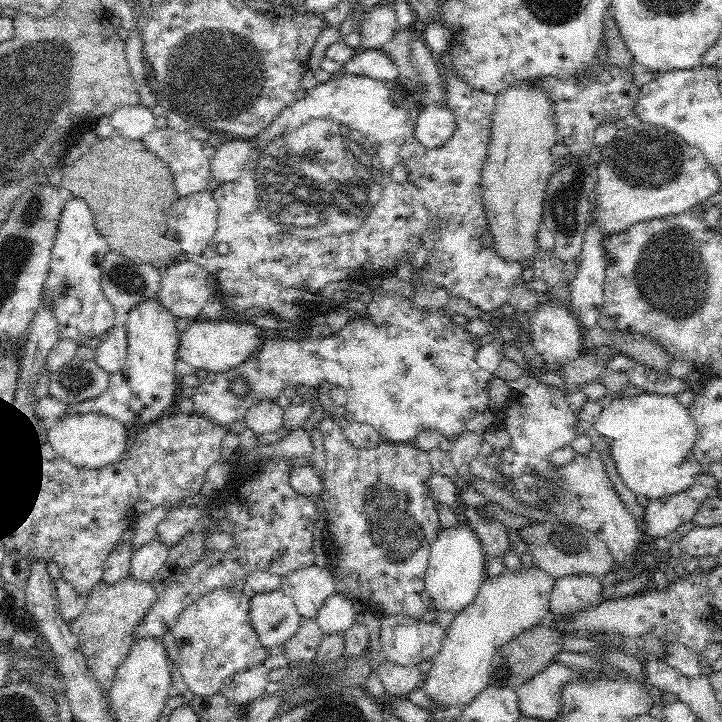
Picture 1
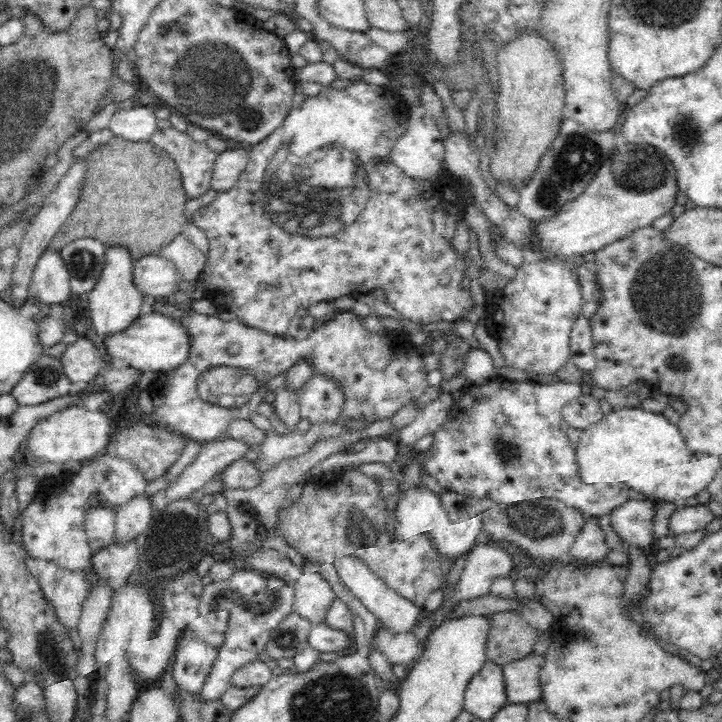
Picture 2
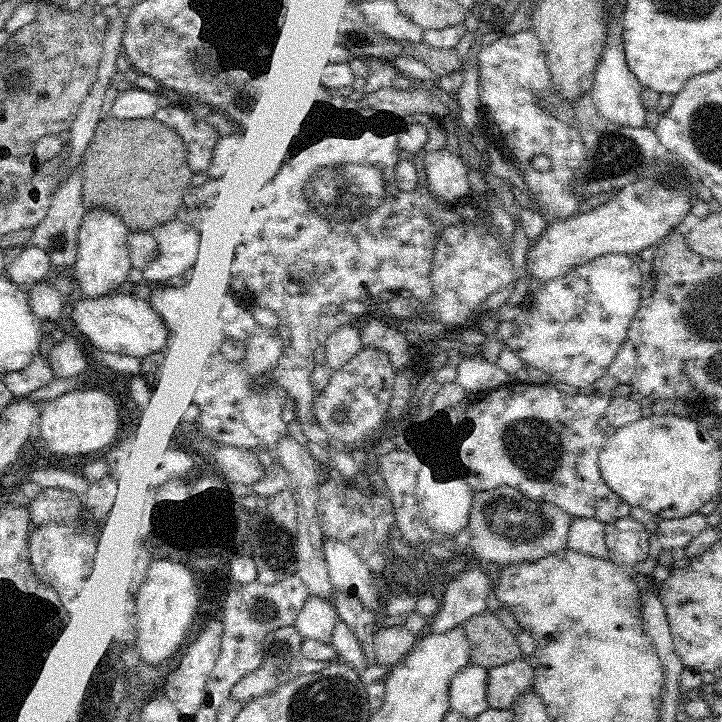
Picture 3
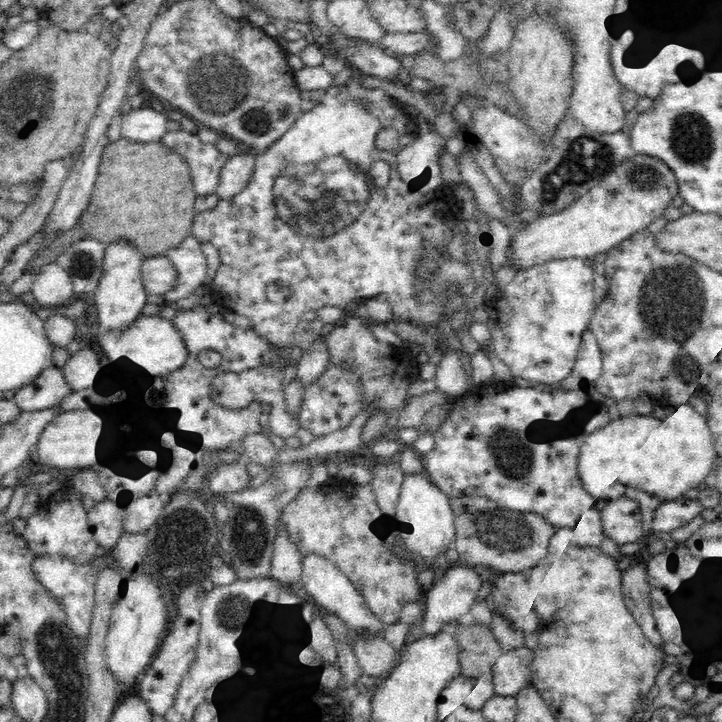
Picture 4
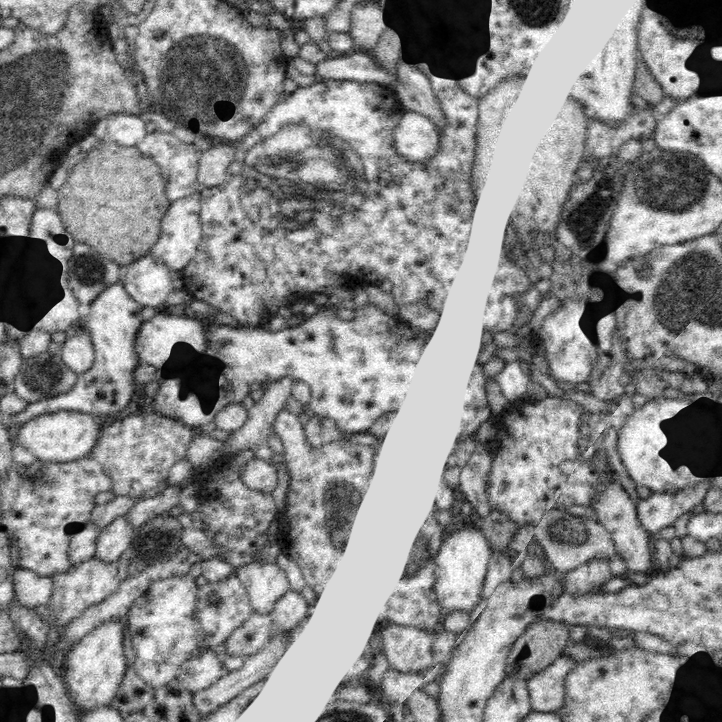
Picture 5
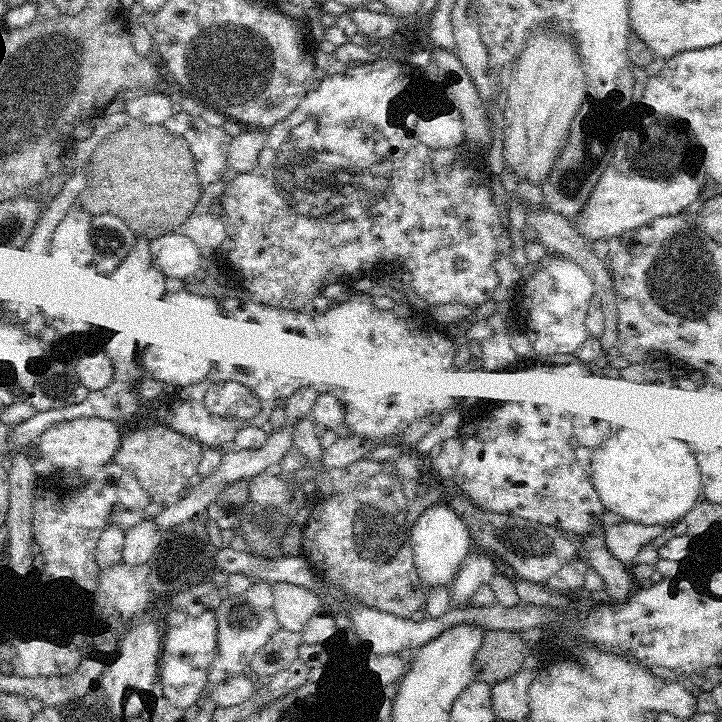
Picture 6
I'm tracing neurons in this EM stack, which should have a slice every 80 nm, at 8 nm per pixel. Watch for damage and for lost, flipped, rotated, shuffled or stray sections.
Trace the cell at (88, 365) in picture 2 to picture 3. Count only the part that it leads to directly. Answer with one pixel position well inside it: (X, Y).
(70, 359)

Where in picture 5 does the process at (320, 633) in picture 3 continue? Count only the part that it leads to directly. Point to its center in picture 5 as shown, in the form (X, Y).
(266, 584)

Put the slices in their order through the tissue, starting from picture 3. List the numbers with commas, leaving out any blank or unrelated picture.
3, 4, 2, 6, 5, 1

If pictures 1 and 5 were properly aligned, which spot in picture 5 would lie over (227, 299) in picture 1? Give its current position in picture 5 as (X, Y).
(191, 293)

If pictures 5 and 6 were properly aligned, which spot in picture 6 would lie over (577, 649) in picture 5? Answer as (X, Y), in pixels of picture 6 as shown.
(550, 662)

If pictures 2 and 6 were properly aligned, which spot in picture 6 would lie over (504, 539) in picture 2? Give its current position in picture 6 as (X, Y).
(487, 555)

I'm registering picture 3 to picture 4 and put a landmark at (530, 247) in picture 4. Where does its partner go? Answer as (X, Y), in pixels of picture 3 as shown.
(569, 248)

